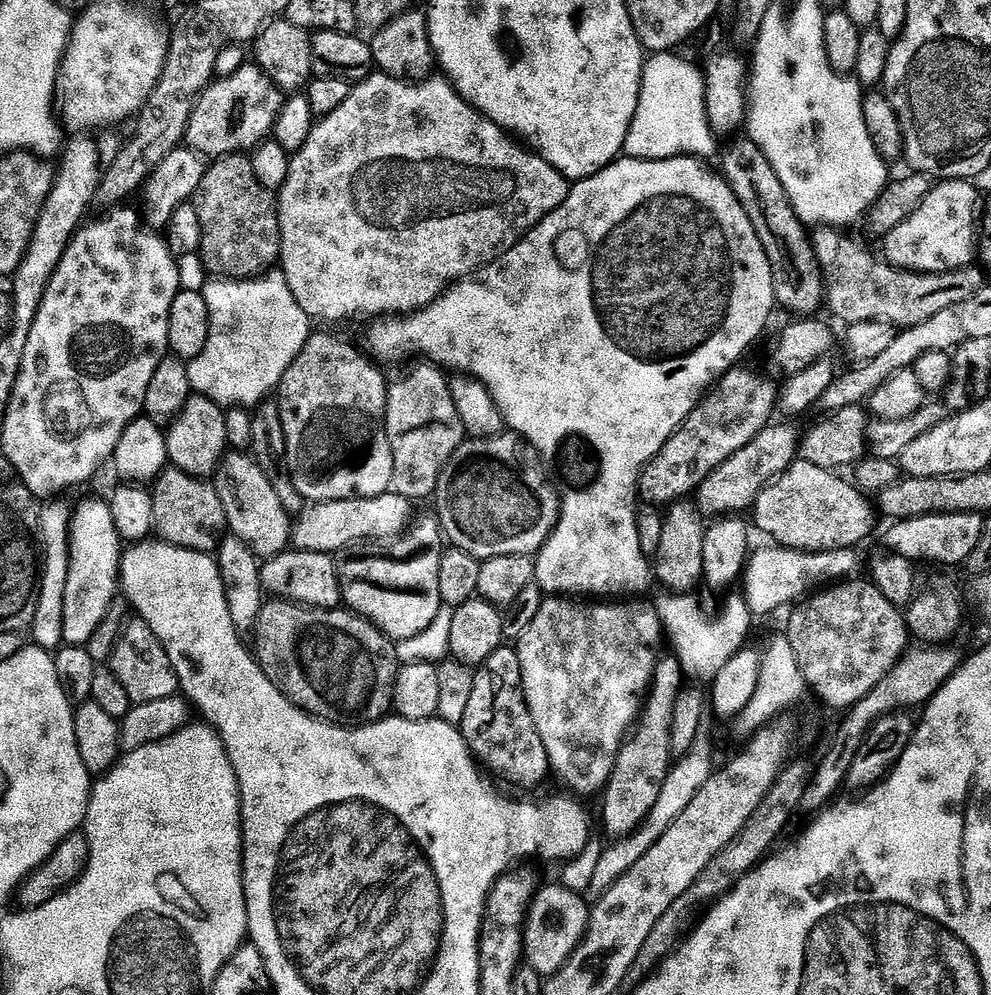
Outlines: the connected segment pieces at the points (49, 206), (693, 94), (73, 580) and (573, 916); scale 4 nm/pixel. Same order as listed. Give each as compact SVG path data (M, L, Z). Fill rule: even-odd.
M76 138L72 145L65 147L62 152L64 161L55 173L52 182L52 193L44 204L44 210L36 223L35 234L32 236L31 246L24 256L24 263L20 264L18 270L12 273L12 291L10 293L14 300L20 296L20 300L44 301L44 292L60 259L64 257L64 251L72 243L78 229L85 223L84 215L88 207L93 207L96 193L100 190L102 179L102 164L100 168L100 148L92 141L92 138Z
M661 52L647 57L644 77L640 83L638 110L626 134L623 155L629 160L673 160L675 156L691 156L708 162L716 152L717 137L708 125L708 115L704 105L704 73L688 60L672 52Z
M98 498L82 501L72 512L69 523L69 560L63 598L63 641L67 645L87 645L108 613L120 588L121 559L122 541L114 526L111 505Z
M556 884L550 885L549 888L541 887L537 891L524 932L527 967L533 968L543 978L555 976L571 960L587 932L590 915L590 906L584 902L585 897L581 893Z

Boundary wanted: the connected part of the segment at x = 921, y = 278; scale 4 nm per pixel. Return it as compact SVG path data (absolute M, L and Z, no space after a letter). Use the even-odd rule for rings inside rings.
M831 226L811 233L814 254L820 260L824 276L826 304L836 316L848 320L849 325L881 321L893 326L919 325L942 313L947 307L960 304L973 291L971 271L919 274L881 264L872 252L854 244L843 231ZM880 264L882 266L880 266Z

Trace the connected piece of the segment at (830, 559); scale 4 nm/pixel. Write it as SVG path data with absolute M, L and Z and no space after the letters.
M768 546L772 548L768 548L766 550L762 550L758 553L756 551L753 553L753 556L749 559L749 562L747 566L745 567L745 574L742 578L742 585L744 584L746 588L746 592L744 592L744 599L745 602L747 603L749 609L751 610L753 615L759 616L759 614L768 614L788 603L790 603L792 600L798 598L801 599L806 593L804 593L812 584L818 583L820 580L832 580L828 582L834 582L837 580L842 580L845 579L846 576L850 573L852 573L858 566L858 552L855 549L850 549L850 548L843 548L842 550L836 550L836 551L826 551L826 552L820 552L820 553L802 553L802 552L797 552L793 549L781 549L776 546Z

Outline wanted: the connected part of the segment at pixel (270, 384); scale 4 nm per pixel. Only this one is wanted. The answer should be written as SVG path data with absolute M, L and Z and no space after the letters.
M280 270L258 280L216 278L205 285L203 293L210 310L210 338L206 338L206 350L188 364L192 391L228 410L255 409L279 389L286 370L290 370L294 358L304 349L310 335L310 318L298 306L294 294L290 294L290 286Z

